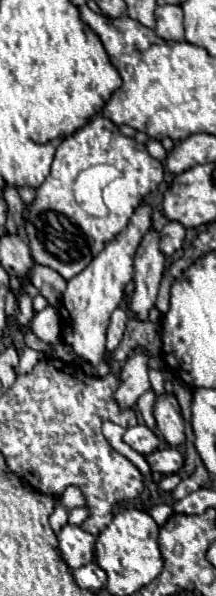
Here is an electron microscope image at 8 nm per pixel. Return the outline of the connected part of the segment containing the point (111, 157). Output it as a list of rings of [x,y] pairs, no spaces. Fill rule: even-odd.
[[[94,116],[82,130],[62,140],[56,150],[52,170],[44,184],[36,190],[34,204],[28,208],[26,232],[30,238],[32,258],[38,264],[54,268],[66,280],[80,274],[104,250],[108,240],[112,240],[112,236],[116,236],[128,224],[132,212],[142,204],[146,194],[158,188],[162,176],[162,164],[148,154],[144,144],[122,136],[118,126],[108,118]],[[94,164],[112,164],[122,172],[120,178],[112,180],[102,190],[102,202],[108,208],[108,216],[104,218],[86,214],[74,200],[72,192],[76,176]]]

